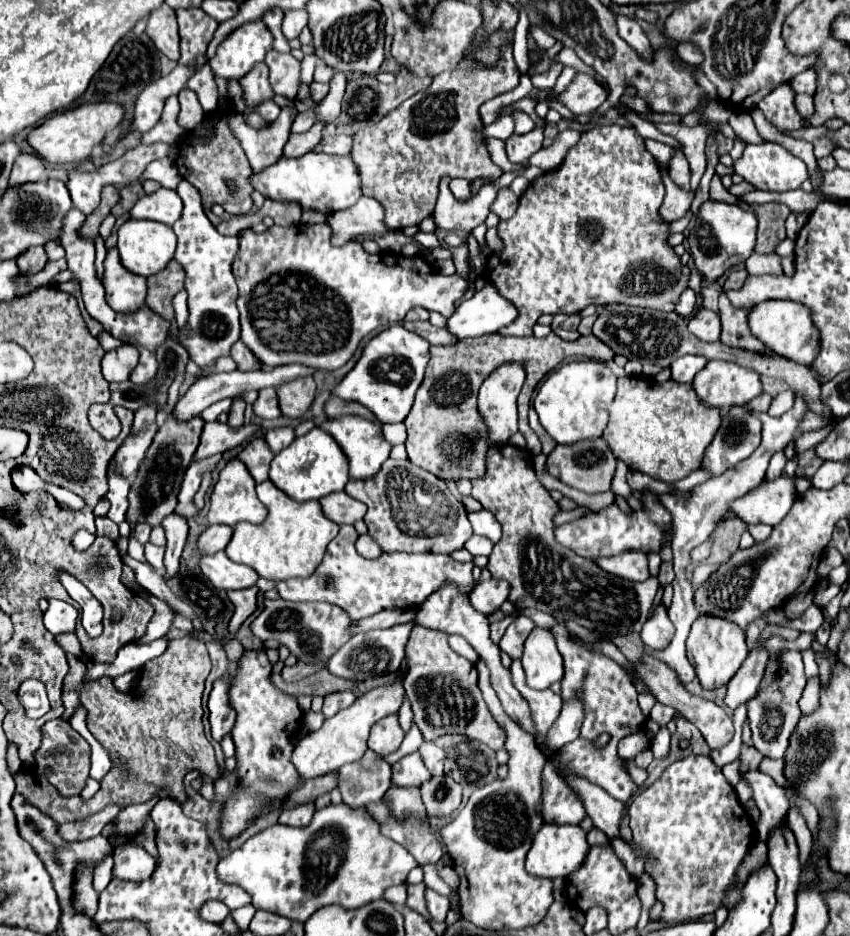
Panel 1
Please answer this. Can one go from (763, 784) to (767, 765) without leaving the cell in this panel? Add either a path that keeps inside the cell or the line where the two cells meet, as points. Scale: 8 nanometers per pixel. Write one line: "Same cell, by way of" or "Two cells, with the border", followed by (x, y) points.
Two cells, with the border (759, 769), (760, 772), (771, 776), (778, 786), (782, 786), (784, 790), (788, 791)

